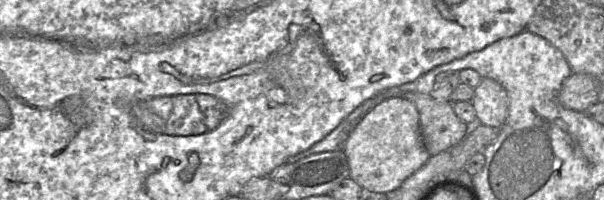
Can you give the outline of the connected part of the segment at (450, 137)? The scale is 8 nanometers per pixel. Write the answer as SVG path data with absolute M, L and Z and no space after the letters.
M416 92L398 97L411 101L417 108L422 139L430 156L458 144L469 132L470 126L456 116L451 102Z

